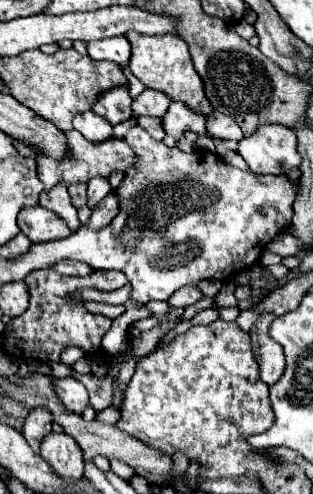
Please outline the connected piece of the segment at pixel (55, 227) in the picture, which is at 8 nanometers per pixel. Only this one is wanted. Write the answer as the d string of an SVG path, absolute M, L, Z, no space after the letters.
M41 205L21 209L17 223L19 223L19 229L33 243L47 243L47 241L55 241L71 235L69 227L65 227L65 223L61 223L61 219L53 215L53 211L43 209Z

